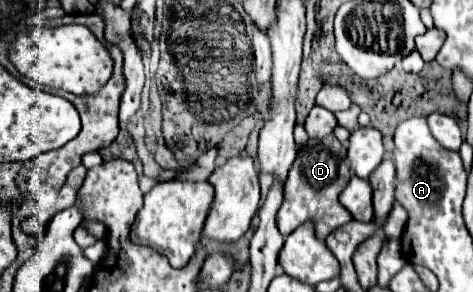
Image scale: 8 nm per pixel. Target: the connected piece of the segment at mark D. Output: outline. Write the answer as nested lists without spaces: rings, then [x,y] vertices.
[[[337,141],[321,143],[311,149],[309,147],[299,149],[297,159],[295,159],[295,163],[289,171],[287,183],[285,183],[285,203],[279,209],[281,235],[287,237],[299,225],[313,219],[317,237],[325,239],[337,227],[353,221],[351,213],[339,203],[339,193],[345,189],[349,179],[351,179],[351,171],[349,171],[349,163],[347,163],[347,151]]]

